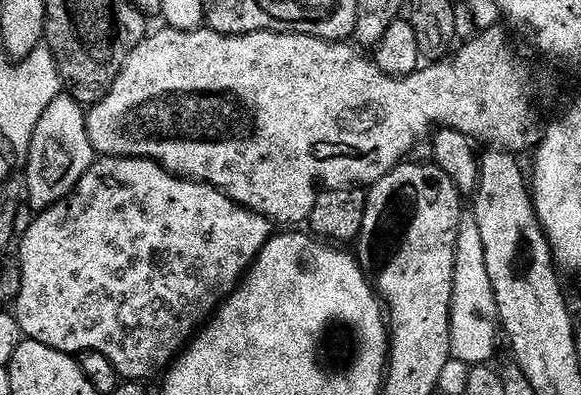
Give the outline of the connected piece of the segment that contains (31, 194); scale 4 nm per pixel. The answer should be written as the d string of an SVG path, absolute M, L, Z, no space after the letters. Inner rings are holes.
M62 93L47 105L43 117L39 117L39 125L35 125L35 133L31 137L29 158L23 164L27 203L30 208L34 207L34 212L45 211L60 199L67 198L87 169L91 169L95 152L87 133L86 114L86 108L72 95Z

